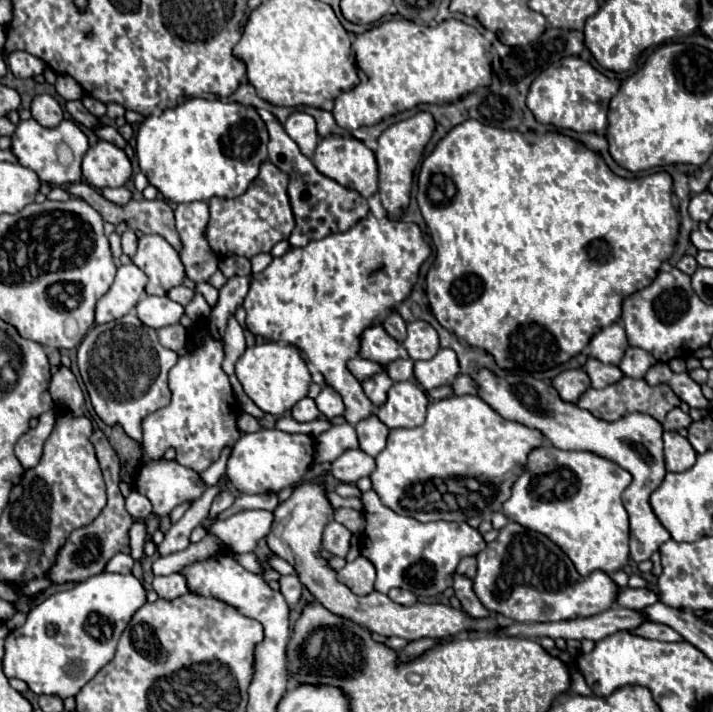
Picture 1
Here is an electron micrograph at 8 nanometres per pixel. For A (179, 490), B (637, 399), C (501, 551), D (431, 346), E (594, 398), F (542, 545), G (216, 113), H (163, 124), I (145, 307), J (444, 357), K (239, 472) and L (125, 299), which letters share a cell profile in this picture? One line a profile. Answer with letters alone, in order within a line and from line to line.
A
B E
C F
D
G H
I
J
K
L

